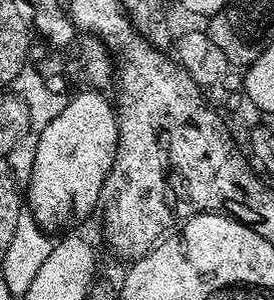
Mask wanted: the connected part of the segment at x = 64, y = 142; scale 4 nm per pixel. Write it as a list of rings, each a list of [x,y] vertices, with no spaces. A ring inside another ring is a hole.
[[[85,88],[67,101],[65,108],[40,132],[32,176],[24,190],[28,212],[41,230],[69,231],[99,205],[104,180],[118,147],[118,116],[105,93]]]

